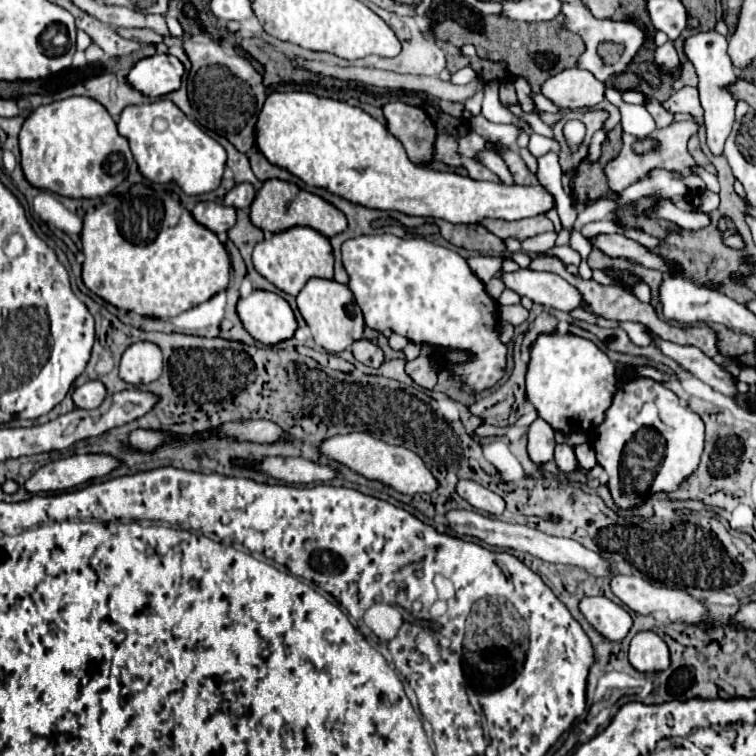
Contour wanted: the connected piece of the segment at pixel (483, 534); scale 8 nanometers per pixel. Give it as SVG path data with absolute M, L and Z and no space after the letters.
M449 510L445 514L445 524L451 530L455 530L459 536L471 536L471 538L477 538L477 540L489 544L489 546L499 546L499 548L511 548L511 550L527 552L527 554L531 554L535 558L541 558L545 562L581 566L587 572L591 572L593 576L611 576L609 562L605 562L599 552L587 550L585 546L581 546L579 542L569 540L569 538L547 536L541 530L535 530L535 528L529 528L529 526L521 526L521 524L509 524L509 522L503 522L503 520L493 518L493 516L481 516L475 510Z

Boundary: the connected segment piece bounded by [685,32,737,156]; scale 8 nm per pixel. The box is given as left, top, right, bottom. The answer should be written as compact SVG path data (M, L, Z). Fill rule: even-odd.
M699 32L685 40L685 54L693 62L697 76L699 76L699 96L701 96L701 106L705 110L703 124L705 124L705 132L707 132L707 146L713 154L719 156L719 154L723 154L723 144L735 122L735 98L727 90L721 90L723 86L731 84L737 78L731 58L727 54L727 40L725 40L725 36L721 36L717 32Z

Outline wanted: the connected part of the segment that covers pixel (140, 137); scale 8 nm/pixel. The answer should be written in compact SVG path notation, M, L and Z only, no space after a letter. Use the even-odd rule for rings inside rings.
M171 100L127 106L119 120L119 134L129 140L135 162L139 162L139 172L151 182L175 182L189 196L211 192L221 184L227 160L223 146L199 124L189 120ZM157 120L163 120L163 130L155 128Z

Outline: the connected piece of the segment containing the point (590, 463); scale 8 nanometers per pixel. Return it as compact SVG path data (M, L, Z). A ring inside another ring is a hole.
M579 444L579 446L575 446L575 454L577 454L577 460L579 460L579 464L583 466L583 468L593 468L595 464L597 464L597 460L595 460L595 452L589 448L589 444Z

